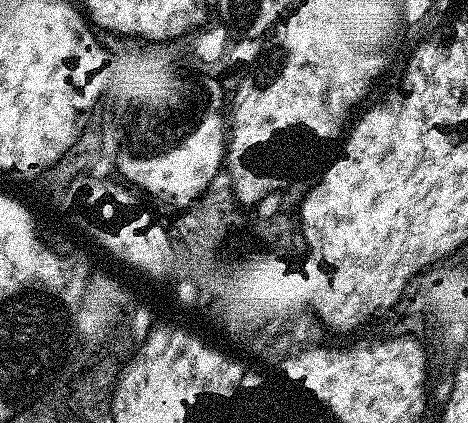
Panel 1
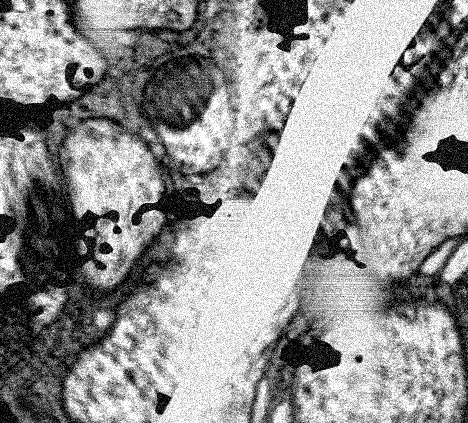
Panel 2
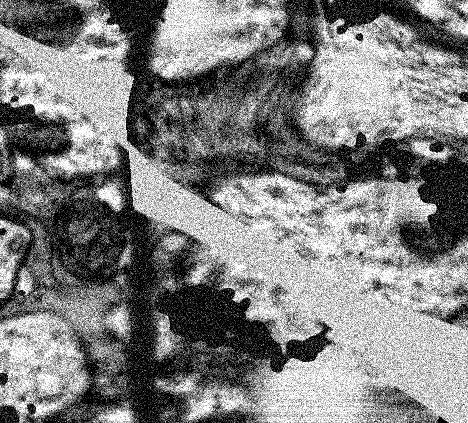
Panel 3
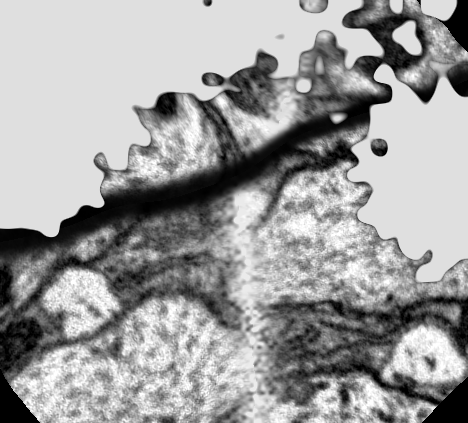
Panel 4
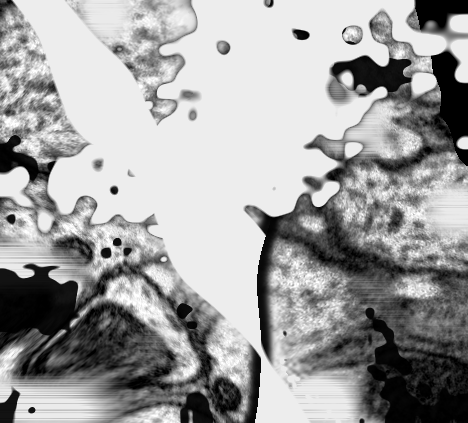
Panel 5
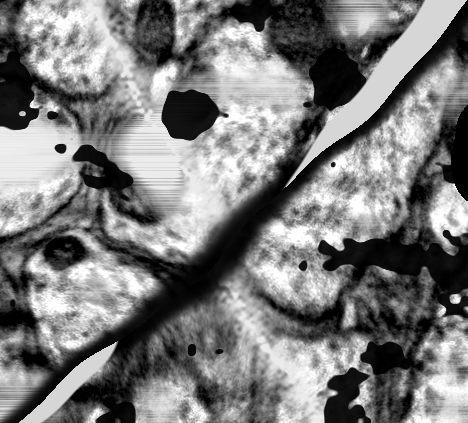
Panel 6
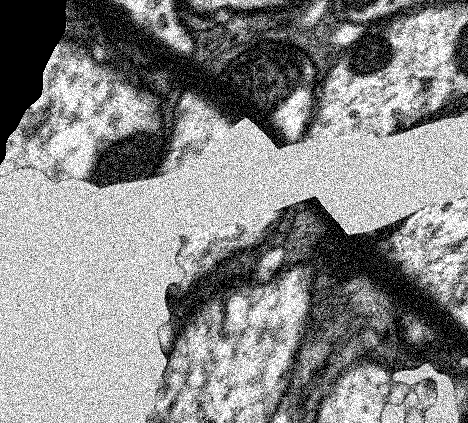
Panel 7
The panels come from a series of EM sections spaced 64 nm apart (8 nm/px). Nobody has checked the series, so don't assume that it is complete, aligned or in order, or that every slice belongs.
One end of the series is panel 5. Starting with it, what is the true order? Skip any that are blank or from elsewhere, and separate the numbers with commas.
5, 6, 4, 1, 7, 2, 3

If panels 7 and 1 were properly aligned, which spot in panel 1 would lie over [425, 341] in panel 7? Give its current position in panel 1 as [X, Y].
[352, 312]

